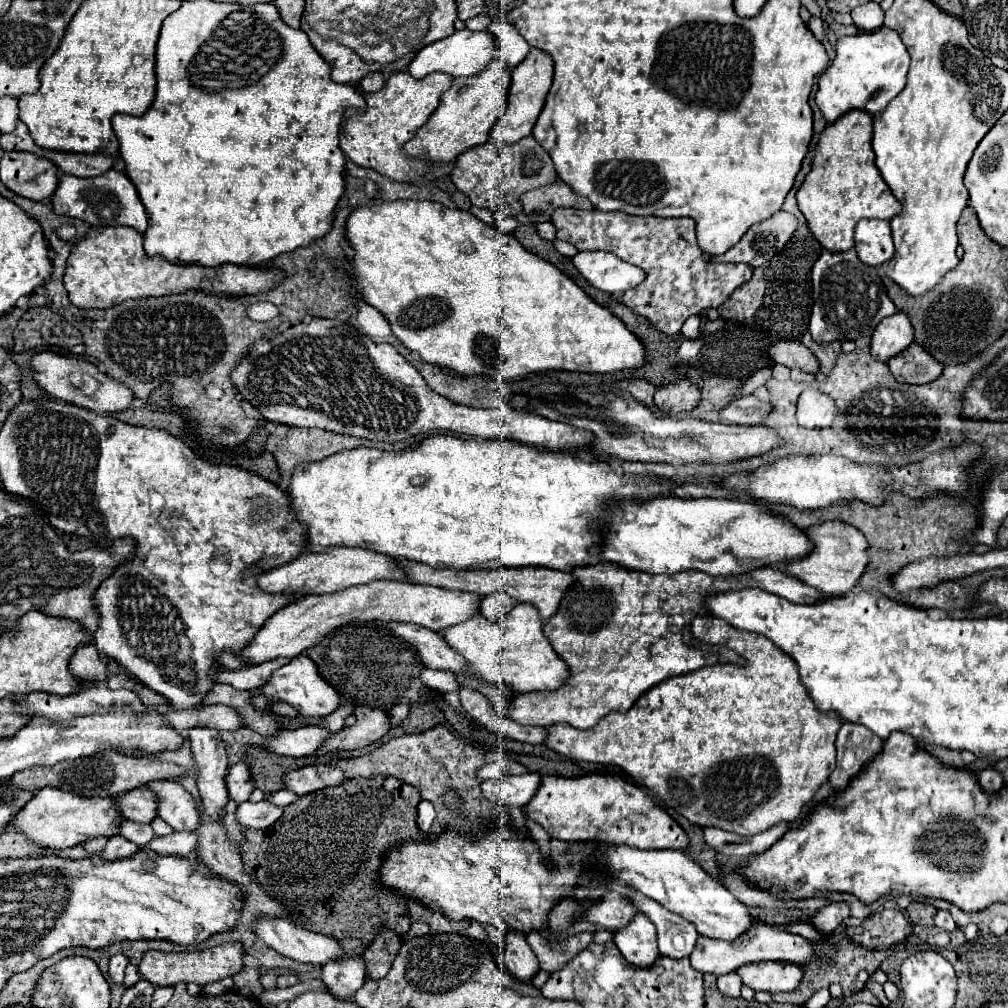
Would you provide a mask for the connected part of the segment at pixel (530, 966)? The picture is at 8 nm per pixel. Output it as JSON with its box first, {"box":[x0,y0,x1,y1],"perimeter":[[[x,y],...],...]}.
{"box":[504,932,538,982],"perimeter":[[[507,932],[504,950],[508,972],[528,982],[538,972],[538,959],[520,932]]]}

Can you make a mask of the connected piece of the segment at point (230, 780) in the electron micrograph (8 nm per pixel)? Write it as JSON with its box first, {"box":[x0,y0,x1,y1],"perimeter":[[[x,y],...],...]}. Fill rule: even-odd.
{"box":[226,762,254,804],"perimeter":[[[244,762],[230,766],[230,770],[226,774],[226,788],[228,788],[230,800],[234,800],[236,804],[242,804],[248,800],[250,792],[254,790],[254,784],[252,784],[248,766]]]}

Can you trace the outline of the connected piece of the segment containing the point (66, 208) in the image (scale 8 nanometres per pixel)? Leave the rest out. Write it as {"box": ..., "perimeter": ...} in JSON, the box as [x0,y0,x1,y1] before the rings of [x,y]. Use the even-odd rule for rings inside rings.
{"box":[52,170,148,232],"perimeter":[[[108,170],[94,178],[78,178],[62,174],[60,184],[52,196],[52,206],[56,214],[66,214],[70,218],[80,218],[92,226],[130,226],[138,232],[146,232],[148,216],[144,204],[138,198],[136,186],[122,170]]]}

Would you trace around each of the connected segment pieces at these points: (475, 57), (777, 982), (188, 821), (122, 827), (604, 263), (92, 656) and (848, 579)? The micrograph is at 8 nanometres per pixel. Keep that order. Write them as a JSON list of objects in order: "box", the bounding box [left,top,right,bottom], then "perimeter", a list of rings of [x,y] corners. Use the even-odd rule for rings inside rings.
[{"box":[410,28,496,78],"perimeter":[[[464,28],[464,30],[454,32],[448,38],[442,38],[438,42],[424,46],[416,54],[416,58],[410,62],[410,74],[414,78],[424,78],[432,72],[444,72],[454,78],[476,76],[494,60],[494,56],[496,56],[496,44],[494,44],[494,38],[490,36],[490,32],[472,32],[472,30]]]},{"box":[736,962,802,992],"perimeter":[[[758,962],[744,964],[736,974],[752,990],[792,992],[802,980],[802,966],[792,962]]]},{"box":[144,780,198,832],"perimeter":[[[174,780],[148,782],[144,788],[152,790],[158,804],[158,816],[174,830],[192,832],[198,826],[198,810],[194,798]]]},{"box":[116,820,154,848],"perimeter":[[[122,820],[116,826],[116,832],[118,832],[118,836],[124,836],[126,840],[132,840],[140,848],[144,848],[144,844],[148,844],[148,840],[154,836],[150,824],[138,824],[138,822],[130,822],[130,820]]]},{"box":[572,252,646,294],"perimeter":[[[578,252],[572,262],[594,288],[608,294],[624,294],[646,278],[642,268],[628,264],[610,252]]]},{"box":[70,644,108,684],"perimeter":[[[80,644],[70,658],[70,674],[84,684],[100,684],[108,680],[106,664],[94,644]]]},{"box":[786,520,868,596],"perimeter":[[[828,520],[818,526],[810,526],[804,532],[806,532],[806,538],[812,542],[812,552],[800,560],[788,562],[786,572],[790,576],[796,576],[804,584],[824,592],[826,596],[850,592],[856,586],[868,562],[868,556],[866,556],[868,544],[864,534],[856,526],[842,520]]]}]

